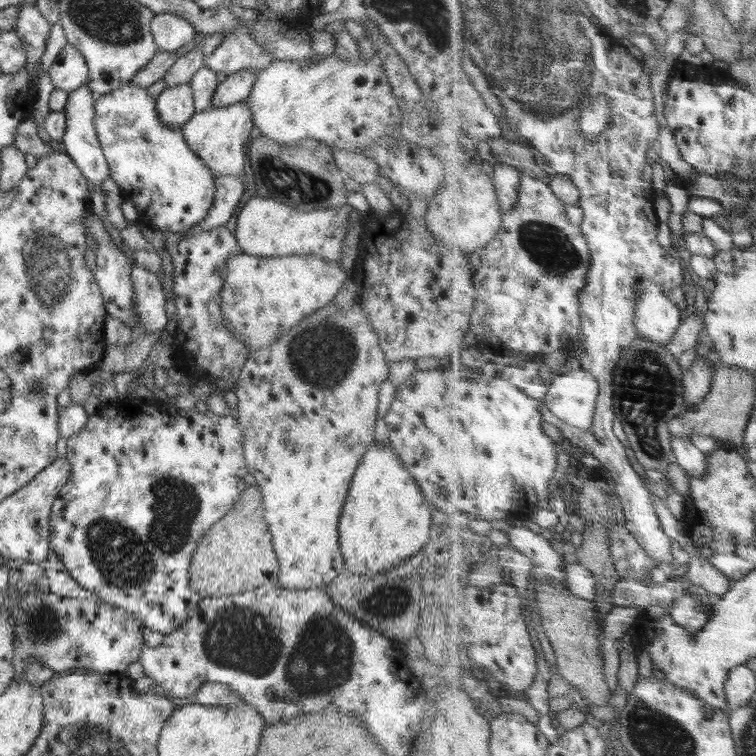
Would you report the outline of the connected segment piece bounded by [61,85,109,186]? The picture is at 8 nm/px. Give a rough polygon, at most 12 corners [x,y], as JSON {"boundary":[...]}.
{"boundary":[[69,92],[61,143],[89,184],[109,168],[93,123],[93,94]]}

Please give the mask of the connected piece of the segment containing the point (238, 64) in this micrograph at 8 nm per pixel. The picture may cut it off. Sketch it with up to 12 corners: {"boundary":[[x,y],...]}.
{"boundary":[[246,30],[206,58],[215,73],[264,70],[273,56]]}

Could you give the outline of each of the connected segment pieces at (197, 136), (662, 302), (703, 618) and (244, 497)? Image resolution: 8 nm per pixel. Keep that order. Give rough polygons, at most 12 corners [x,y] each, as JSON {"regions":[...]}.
{"regions":[[[247,102],[181,126],[214,178],[244,174],[256,134]],[[644,280],[635,312],[639,336],[670,344],[682,310],[662,286]],[[681,596],[670,613],[685,629],[700,632],[711,621],[703,598]],[[248,485],[197,544],[201,598],[276,580],[259,487]]]}

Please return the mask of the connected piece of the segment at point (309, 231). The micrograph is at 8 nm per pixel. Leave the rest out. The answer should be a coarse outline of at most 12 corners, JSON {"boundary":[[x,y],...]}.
{"boundary":[[252,198],[236,218],[242,253],[340,263],[350,205],[298,211]]}

